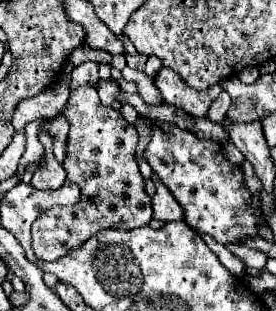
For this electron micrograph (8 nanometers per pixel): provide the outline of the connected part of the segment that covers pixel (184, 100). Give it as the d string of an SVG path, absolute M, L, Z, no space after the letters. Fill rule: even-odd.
M162 67L158 71L158 75L154 79L154 85L160 89L160 93L164 97L164 103L180 107L186 113L190 113L192 117L206 117L206 109L222 93L220 85L214 85L214 87L204 89L204 91L190 89L178 77L178 73L174 73L172 69L166 69L166 67Z

